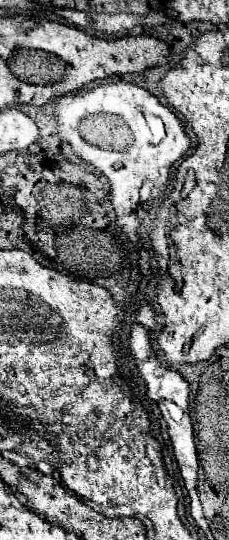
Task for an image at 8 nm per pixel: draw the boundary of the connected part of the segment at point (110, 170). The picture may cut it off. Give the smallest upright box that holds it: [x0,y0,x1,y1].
[52,82,190,232]

